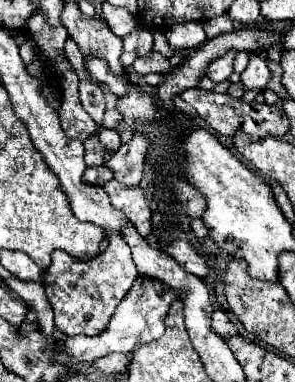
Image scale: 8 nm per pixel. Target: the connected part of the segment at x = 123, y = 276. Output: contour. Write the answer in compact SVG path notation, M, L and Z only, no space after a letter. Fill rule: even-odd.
M105 232L107 236L107 250L99 256L95 256L93 260L81 262L81 260L70 260L70 254L63 250L55 250L51 254L51 266L47 268L47 272L43 272L43 286L45 286L45 294L47 300L55 312L55 326L63 332L63 334L99 334L107 328L117 304L125 298L125 294L131 290L135 278L139 276L135 262L131 258L131 250L127 246L127 242L123 240L123 236L119 236L117 232Z

